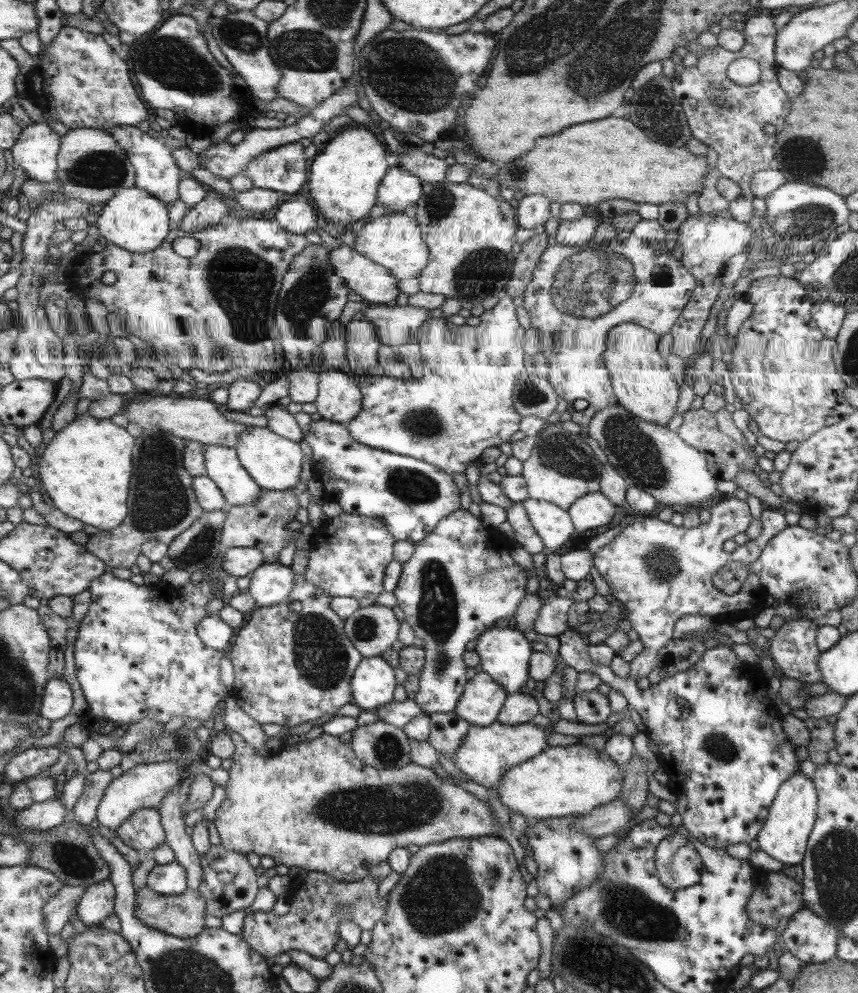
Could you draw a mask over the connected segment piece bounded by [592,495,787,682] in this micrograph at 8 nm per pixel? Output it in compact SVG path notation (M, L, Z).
M729 495L718 503L709 507L709 520L704 524L699 523L693 528L675 526L673 523L666 523L657 519L655 515L642 516L634 519L631 525L623 527L619 533L599 551L592 556L592 564L598 570L601 578L608 584L613 598L623 604L626 612L626 620L629 621L643 645L643 650L630 662L628 677L634 682L639 678L645 678L655 667L657 652L667 642L672 640L672 632L675 622L688 614L700 614L713 618L715 624L738 621L740 619L752 619L764 608L761 606L761 592L759 592L759 577L755 574L747 575L742 587L731 595L723 594L712 585L712 574L721 568L727 561L735 560L745 565L752 563L762 552L762 548L771 538L786 526L783 519L783 511L763 509L761 513L762 529L759 536L749 539L741 545L737 545L732 552L723 552L721 544L731 539L735 534L743 532L752 519L749 515L747 503L743 500Z

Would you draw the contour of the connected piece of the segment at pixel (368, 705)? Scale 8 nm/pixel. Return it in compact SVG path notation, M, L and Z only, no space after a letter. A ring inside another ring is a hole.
M380 656L362 658L350 678L352 704L373 712L391 702L395 678L393 668Z

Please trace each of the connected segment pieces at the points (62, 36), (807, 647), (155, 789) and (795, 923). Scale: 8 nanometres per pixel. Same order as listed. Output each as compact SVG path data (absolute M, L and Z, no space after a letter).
M64 26L48 45L44 45L37 65L28 74L32 88L26 92L30 101L53 115L70 129L96 128L111 131L118 126L135 126L153 112L145 110L135 92L127 60L122 60L102 35Z
M794 620L777 628L765 653L769 653L773 663L779 666L786 678L795 679L803 684L819 683L817 671L819 650L815 638L817 626L812 621Z
M175 762L146 763L135 766L129 772L124 772L120 777L113 779L105 791L98 810L99 824L116 832L138 809L157 810L161 799L169 789L180 783L181 777L178 764Z
M810 909L791 915L779 943L804 963L825 963L836 956L839 930Z

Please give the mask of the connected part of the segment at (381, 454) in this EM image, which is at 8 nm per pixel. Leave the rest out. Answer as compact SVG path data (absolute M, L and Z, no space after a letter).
M324 419L311 421L307 435L303 440L305 440L307 446L311 448L310 460L313 465L312 470L315 474L319 474L319 481L317 481L317 483L323 491L323 501L337 502L343 513L366 516L381 521L385 525L387 532L390 532L391 536L394 537L394 540L406 540L411 543L419 542L420 540L425 539L426 536L434 530L441 519L445 519L447 515L450 515L453 511L459 509L459 488L453 484L451 476L447 476L446 472L439 470L435 465L427 464L426 461L415 460L414 457L401 456L399 453L387 452L383 449L371 448L367 445L361 444L350 435L350 432L347 432L345 423L337 424L335 421Z

